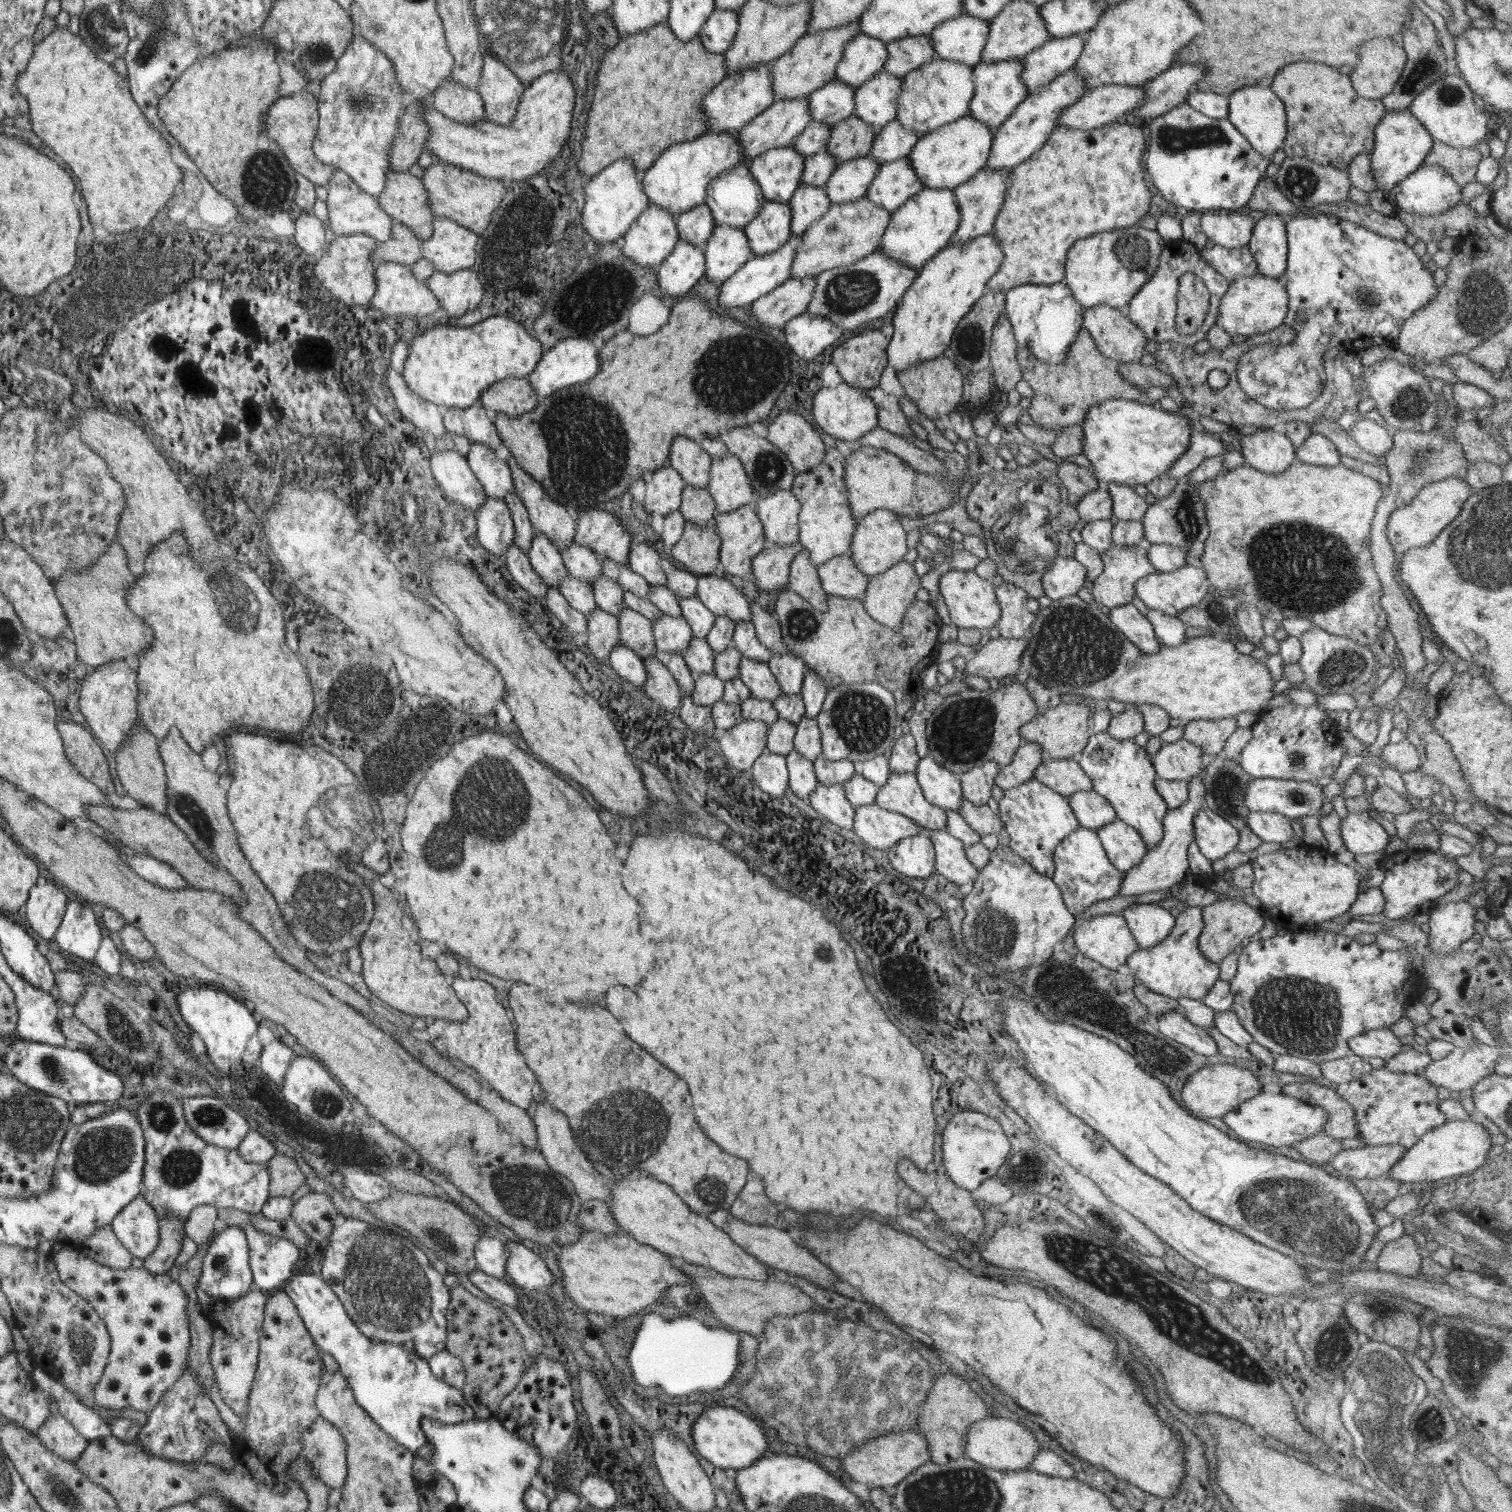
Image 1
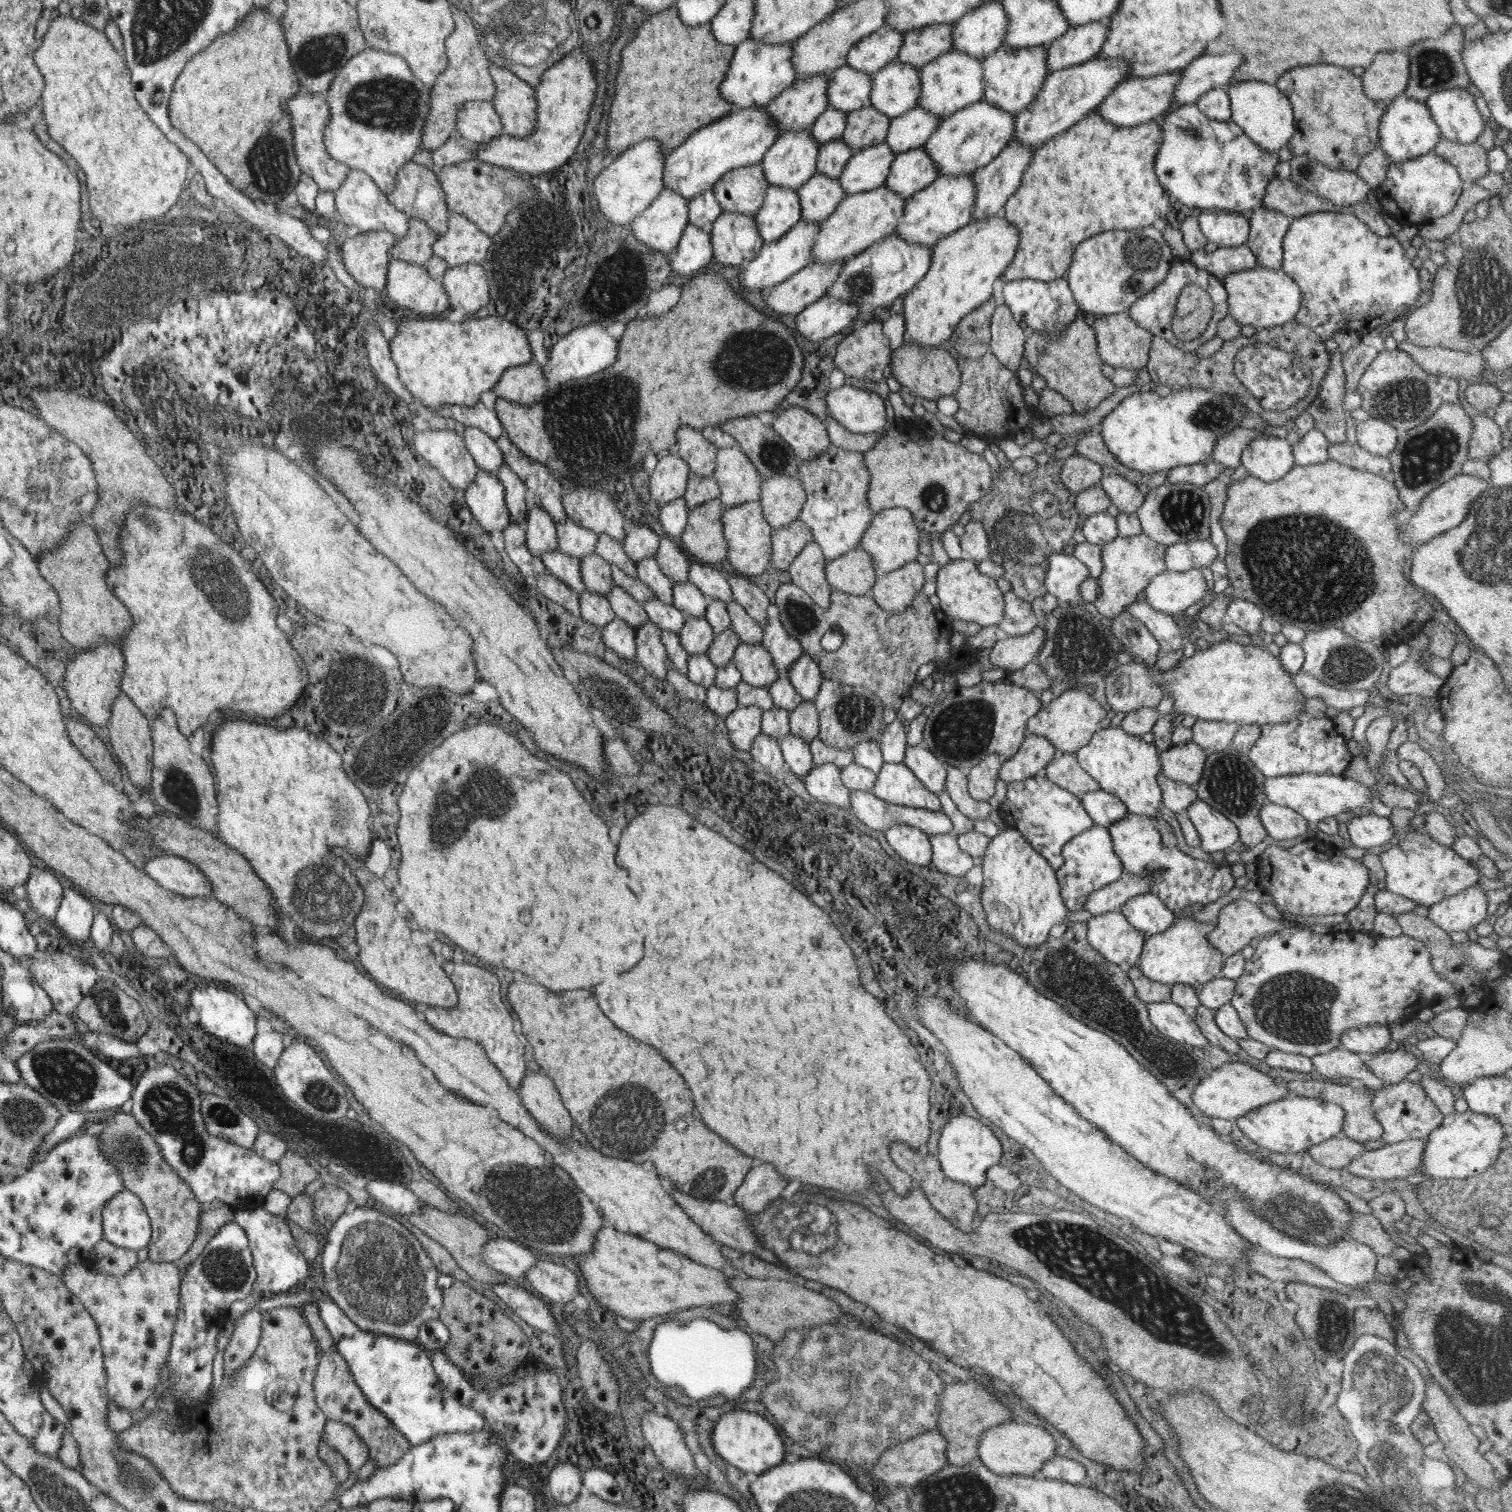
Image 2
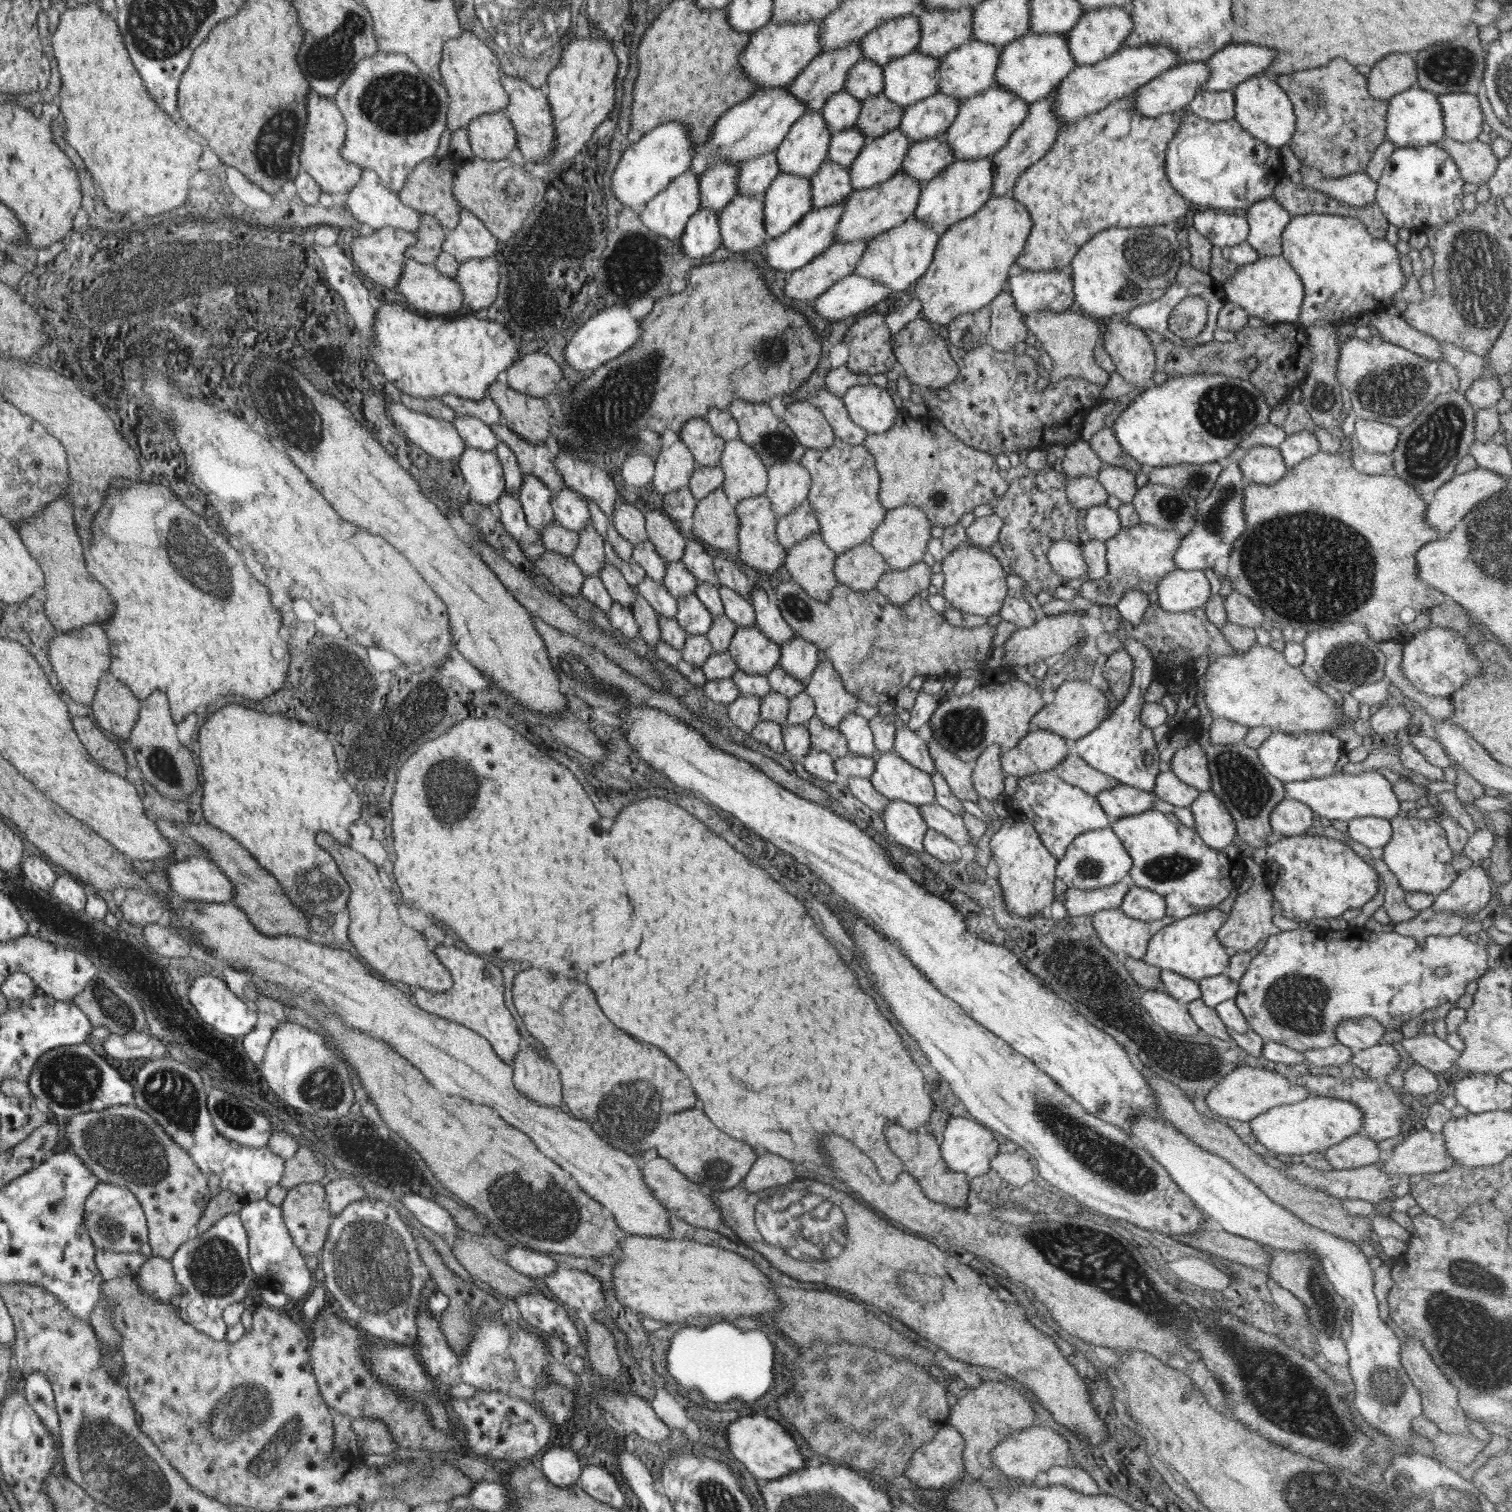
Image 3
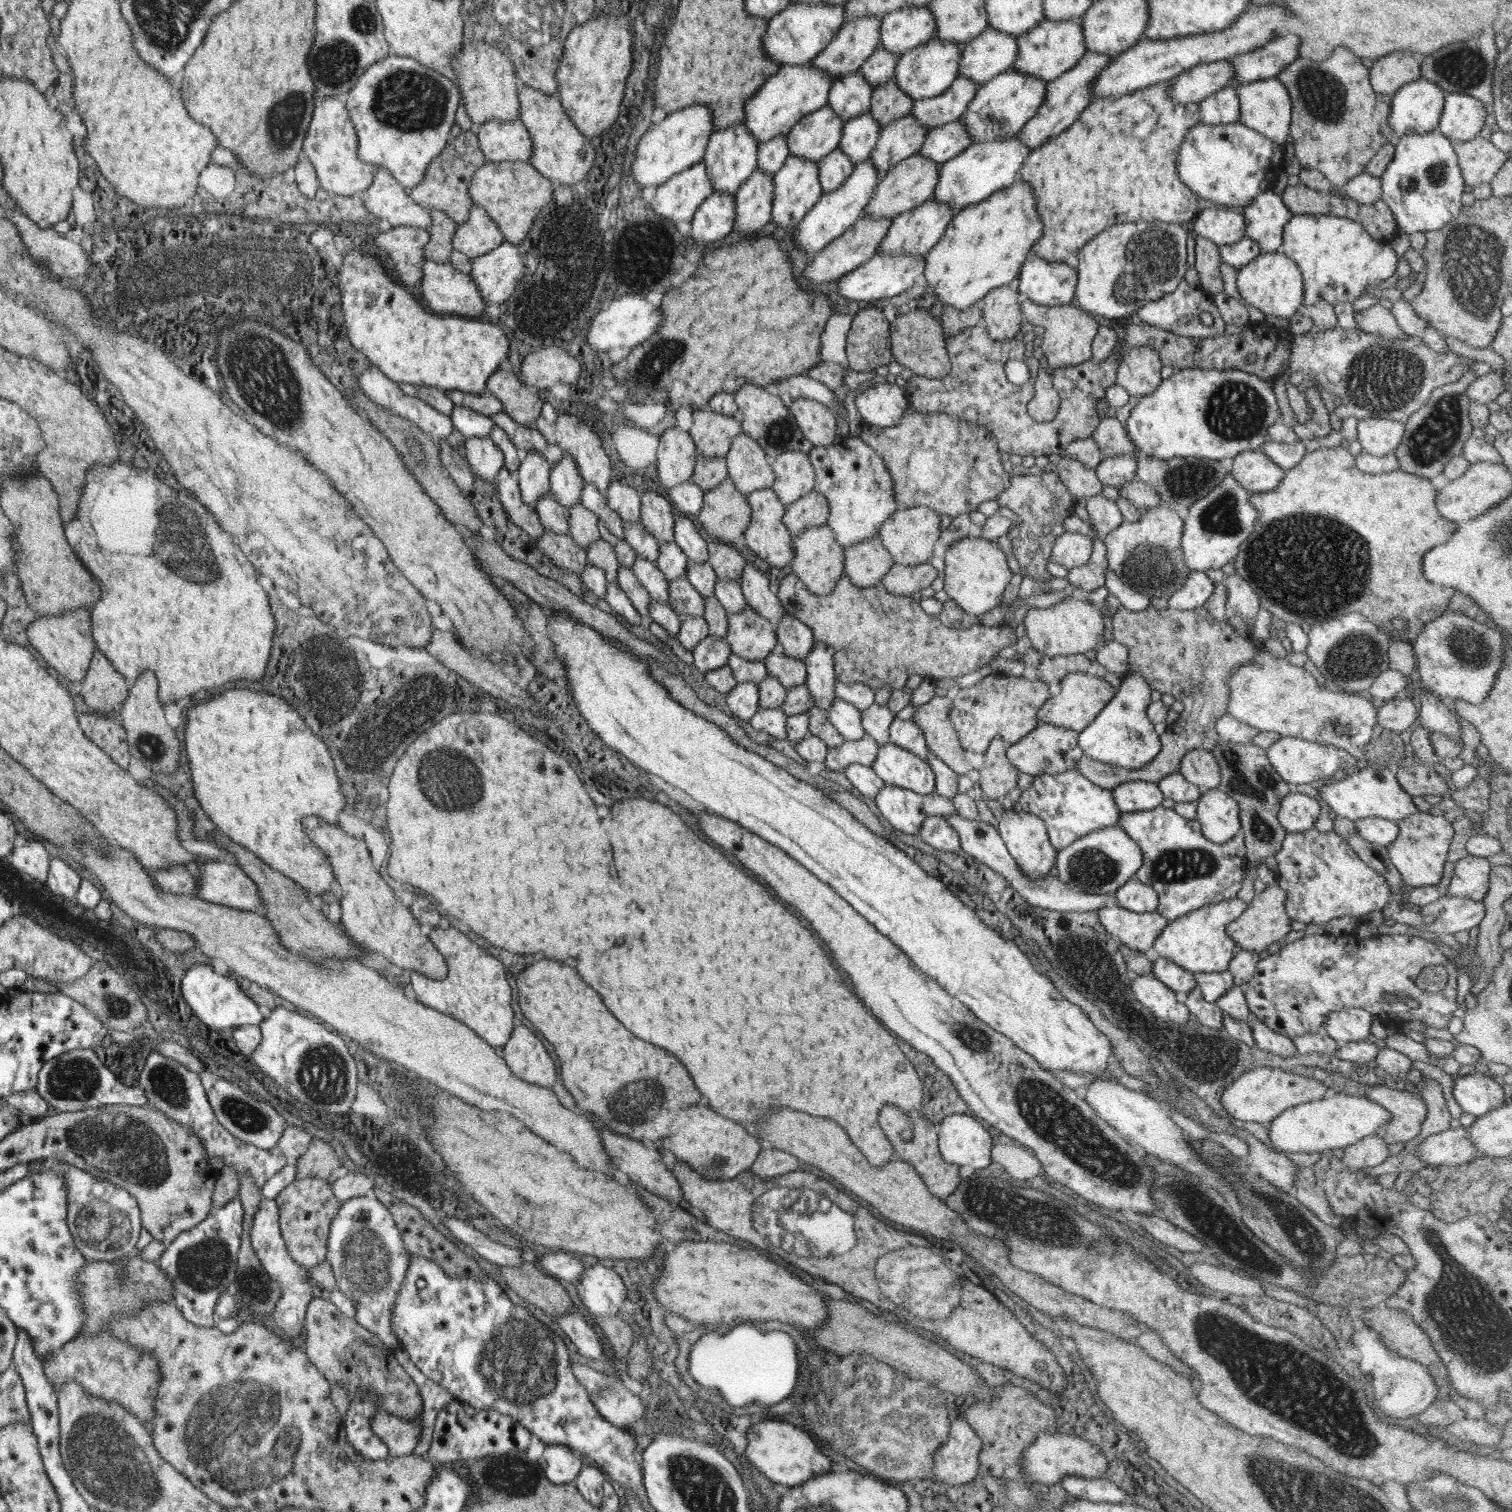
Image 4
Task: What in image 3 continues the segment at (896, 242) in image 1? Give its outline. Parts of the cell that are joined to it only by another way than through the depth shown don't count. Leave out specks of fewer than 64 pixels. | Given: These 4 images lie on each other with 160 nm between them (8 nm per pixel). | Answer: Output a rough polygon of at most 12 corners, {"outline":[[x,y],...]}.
{"outline":[[992,158],[955,159],[914,217],[940,236],[990,199]]}

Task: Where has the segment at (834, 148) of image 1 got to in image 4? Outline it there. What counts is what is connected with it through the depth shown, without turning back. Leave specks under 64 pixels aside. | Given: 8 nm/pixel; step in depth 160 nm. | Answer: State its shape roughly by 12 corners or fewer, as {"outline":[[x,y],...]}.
{"outline":[[891,79],[874,88],[869,113],[883,129],[911,115],[913,102]]}

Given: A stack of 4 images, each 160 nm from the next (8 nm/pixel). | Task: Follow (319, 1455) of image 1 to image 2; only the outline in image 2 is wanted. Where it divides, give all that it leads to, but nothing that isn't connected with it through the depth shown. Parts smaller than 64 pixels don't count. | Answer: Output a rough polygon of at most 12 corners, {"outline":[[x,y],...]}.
{"outline":[[328,1419],[322,1444],[346,1459],[349,1472],[370,1457],[349,1424]]}

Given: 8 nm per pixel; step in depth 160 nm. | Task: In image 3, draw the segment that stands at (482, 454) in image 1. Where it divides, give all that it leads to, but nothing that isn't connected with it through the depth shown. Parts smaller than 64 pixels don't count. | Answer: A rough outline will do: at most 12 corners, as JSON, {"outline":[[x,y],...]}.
{"outline":[[470,415],[452,423],[466,446],[496,451],[500,440],[492,426]]}

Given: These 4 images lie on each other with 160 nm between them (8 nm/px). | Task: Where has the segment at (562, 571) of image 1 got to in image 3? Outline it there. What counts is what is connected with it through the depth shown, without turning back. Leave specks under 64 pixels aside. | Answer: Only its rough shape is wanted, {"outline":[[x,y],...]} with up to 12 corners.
{"outline":[[523,476],[518,498],[528,526],[541,535],[555,520],[551,490]]}

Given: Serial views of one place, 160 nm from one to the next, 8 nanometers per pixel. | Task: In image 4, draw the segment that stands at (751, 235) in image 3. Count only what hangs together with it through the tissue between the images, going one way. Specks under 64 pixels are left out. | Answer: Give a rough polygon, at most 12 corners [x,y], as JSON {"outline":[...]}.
{"outline":[[756,169],[736,194],[734,231],[768,224],[773,176]]}

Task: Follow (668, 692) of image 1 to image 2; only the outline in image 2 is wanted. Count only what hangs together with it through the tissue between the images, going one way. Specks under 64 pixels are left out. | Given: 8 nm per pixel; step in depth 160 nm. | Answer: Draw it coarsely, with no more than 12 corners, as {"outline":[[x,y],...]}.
{"outline":[[650,619],[637,628],[638,664],[665,680],[667,650]]}

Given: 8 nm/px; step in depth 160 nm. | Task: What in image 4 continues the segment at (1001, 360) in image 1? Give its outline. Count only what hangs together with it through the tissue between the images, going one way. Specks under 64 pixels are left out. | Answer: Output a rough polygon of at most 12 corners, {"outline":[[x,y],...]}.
{"outline":[[992,289],[980,302],[990,339],[1013,340],[1023,312],[1018,290]]}

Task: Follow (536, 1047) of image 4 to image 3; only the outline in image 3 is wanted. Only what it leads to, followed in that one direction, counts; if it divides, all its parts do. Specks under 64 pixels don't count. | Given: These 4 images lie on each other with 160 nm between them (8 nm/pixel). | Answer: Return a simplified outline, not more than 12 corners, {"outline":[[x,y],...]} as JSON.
{"outline":[[534,1046],[514,1062],[514,1084],[529,1099],[560,1108],[562,1084]]}

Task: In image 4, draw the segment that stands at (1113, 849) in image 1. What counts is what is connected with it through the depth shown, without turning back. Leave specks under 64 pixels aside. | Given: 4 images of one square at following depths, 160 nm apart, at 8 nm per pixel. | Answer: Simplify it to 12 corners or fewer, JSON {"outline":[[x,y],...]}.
{"outline":[[1174,808],[1122,813],[1136,880],[1169,921],[1236,897],[1242,830],[1210,842]]}

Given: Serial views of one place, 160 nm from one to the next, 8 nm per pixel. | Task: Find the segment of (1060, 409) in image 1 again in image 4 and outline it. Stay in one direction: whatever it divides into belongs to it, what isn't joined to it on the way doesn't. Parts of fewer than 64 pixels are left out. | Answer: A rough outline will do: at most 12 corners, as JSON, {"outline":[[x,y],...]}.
{"outline":[[1022,297],[1050,370],[1092,358],[1099,323],[1077,304]]}

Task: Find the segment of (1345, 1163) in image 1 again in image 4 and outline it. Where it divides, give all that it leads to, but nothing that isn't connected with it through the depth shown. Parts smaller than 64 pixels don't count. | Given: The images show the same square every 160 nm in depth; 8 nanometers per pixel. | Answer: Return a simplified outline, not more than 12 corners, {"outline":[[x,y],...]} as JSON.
{"outline":[[1466,1127],[1425,1138],[1416,1158],[1434,1167],[1480,1156]]}

